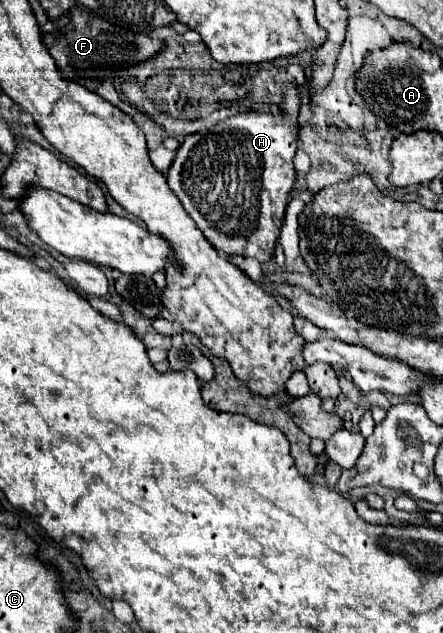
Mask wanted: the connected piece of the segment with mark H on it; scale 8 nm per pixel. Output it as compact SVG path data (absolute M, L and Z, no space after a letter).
M290 85L282 91L284 105L282 105L282 119L280 121L268 121L264 113L238 113L234 117L228 117L226 121L202 129L194 135L188 135L180 149L176 151L174 163L166 173L168 185L174 191L174 195L184 205L186 213L196 221L198 229L204 233L204 237L220 251L232 255L244 255L244 257L256 257L258 261L268 261L274 253L276 239L280 235L284 209L290 199L290 191L296 181L296 169L294 169L294 153L298 149L298 139L292 133L292 127L296 125L298 113L300 113L300 91Z

